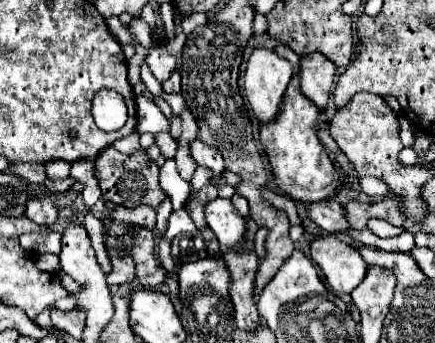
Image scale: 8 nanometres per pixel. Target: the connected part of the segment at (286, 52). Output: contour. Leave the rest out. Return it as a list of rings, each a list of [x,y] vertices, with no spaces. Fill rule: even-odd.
[[[279,44],[277,48],[275,48],[275,52],[281,56],[281,58],[285,58],[285,60],[289,60],[289,62],[293,62],[293,68],[297,70],[299,68],[299,60],[301,60],[301,56],[299,54],[295,54],[289,46],[285,46],[285,44]]]

